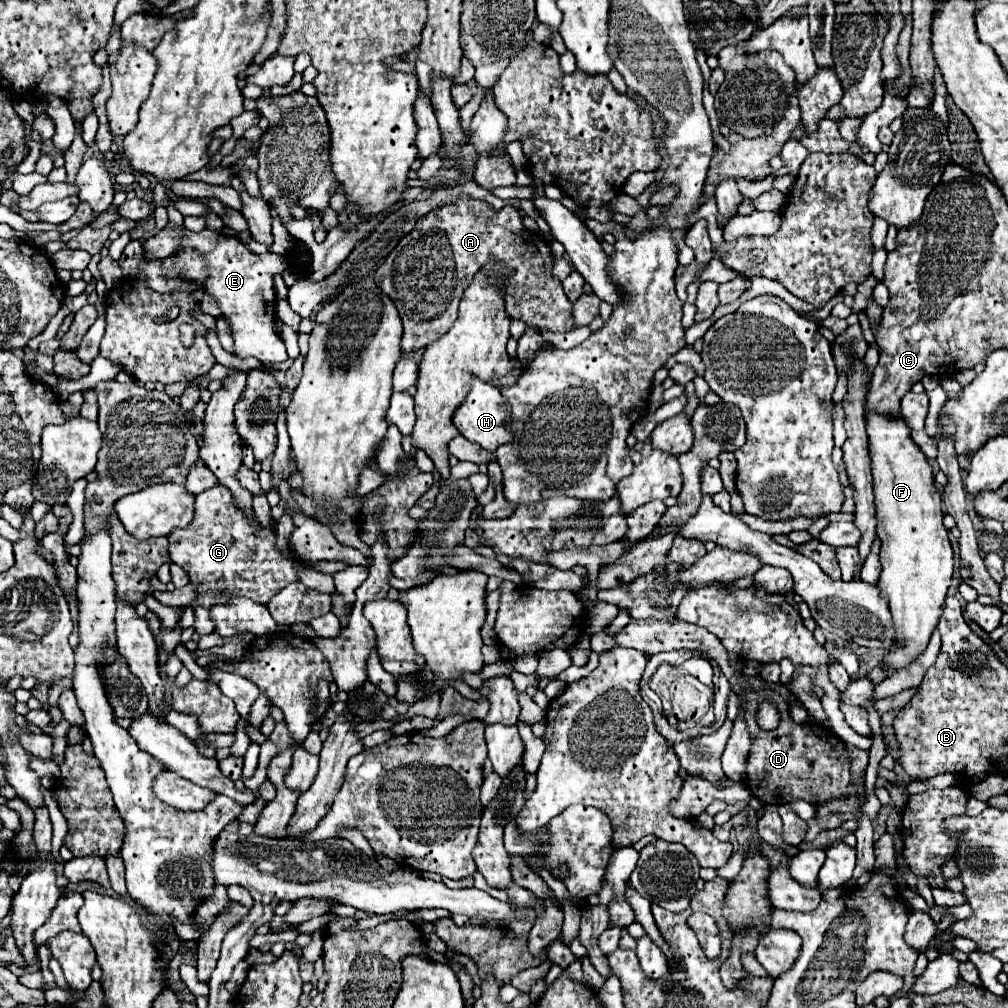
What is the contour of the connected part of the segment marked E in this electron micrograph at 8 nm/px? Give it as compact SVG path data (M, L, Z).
M185 230L181 248L175 256L163 260L167 276L183 276L197 282L205 292L217 298L223 318L231 324L235 354L239 358L255 356L263 364L285 362L287 350L283 340L275 332L275 290L273 276L283 274L287 268L287 258L275 252L265 252L261 256L249 252L249 248L237 238L223 236L219 232L203 230L199 234Z

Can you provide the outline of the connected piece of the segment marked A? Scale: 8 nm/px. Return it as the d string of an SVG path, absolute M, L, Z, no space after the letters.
M463 198L457 200L453 206L443 206L441 210L433 210L433 214L421 218L421 222L417 222L417 230L413 230L413 234L407 234L375 272L375 284L395 302L403 320L403 354L415 354L417 350L427 348L449 332L449 328L457 320L459 300L465 288L473 282L475 274L481 272L491 260L499 260L505 266L503 296L507 314L511 318L523 320L535 332L567 332L577 328L573 322L573 304L565 296L561 282L555 280L551 272L555 256L549 242L539 234L529 232L521 222L521 214L513 206L505 206L496 213L494 208L485 202Z

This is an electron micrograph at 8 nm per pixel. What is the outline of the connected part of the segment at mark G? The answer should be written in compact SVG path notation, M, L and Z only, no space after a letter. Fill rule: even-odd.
M215 486L215 488L209 488L209 490L205 490L205 492L203 492L203 494L199 494L199 496L197 496L197 502L195 502L195 518L193 518L193 522L191 522L191 524L189 524L189 526L187 526L187 528L185 528L185 530L173 530L173 532L171 532L171 534L169 534L169 556L171 556L171 562L175 562L175 564L179 564L179 566L181 566L181 568L183 568L183 570L185 570L185 572L187 572L187 574L189 574L189 582L191 582L191 586L193 586L193 590L195 590L195 600L191 600L191 604L189 604L189 606L191 606L191 608L193 608L193 612L195 612L195 624L193 624L193 626L195 626L195 632L199 632L199 634L211 634L211 632L213 632L213 630L215 630L215 622L213 622L213 618L211 618L211 614L209 614L209 610L211 610L211 606L217 606L217 604L229 604L229 600L231 600L231 596L237 596L237 598L249 598L249 600L253 600L253 602L257 602L257 604L267 604L267 602L269 602L269 600L271 600L271 598L273 598L273 596L275 596L275 594L277 594L277 592L279 592L279 590L283 590L283 588L285 588L285 586L287 586L287 584L291 584L291 582L297 582L297 580L299 580L299 578L297 578L297 570L295 570L295 566L293 566L293 556L291 556L291 554L289 554L289 550L277 550L277 530L275 530L275 528L269 528L269 530L267 530L267 528L263 528L263 526L261 526L261 524L259 524L259 520L257 520L257 518L255 518L255 516L253 516L253 518L249 518L249 516L247 516L247 514L245 514L245 512L243 512L243 510L241 510L241 508L239 508L239 504L237 504L237 500L235 500L235 498L233 498L233 494L231 494L231 490L229 490L229 488L225 488L225 486ZM197 600L209 600L209 610L207 610L207 608L205 608L205 606L199 606L199 602L197 602Z

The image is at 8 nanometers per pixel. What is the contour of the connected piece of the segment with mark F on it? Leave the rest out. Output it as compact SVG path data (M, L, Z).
M865 414L867 436L869 436L869 458L871 458L871 474L873 474L873 492L877 506L877 538L881 540L881 564L883 572L877 582L877 588L889 598L889 608L893 614L893 624L897 628L897 648L887 652L881 666L889 672L909 666L929 644L933 630L937 628L937 620L941 616L941 604L945 602L945 594L953 574L953 550L949 544L949 534L943 528L943 510L941 510L941 494L935 488L933 468L921 448L911 440L911 428L903 422L901 416L887 414Z

